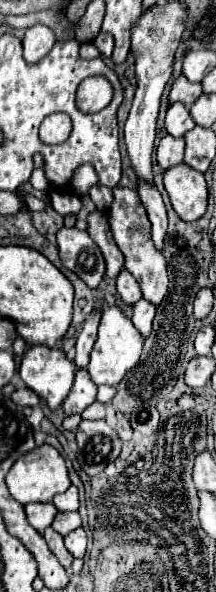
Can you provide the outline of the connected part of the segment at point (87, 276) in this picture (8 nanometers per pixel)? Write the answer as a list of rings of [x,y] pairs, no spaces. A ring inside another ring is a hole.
[[[62,227],[58,231],[58,249],[62,263],[74,271],[90,289],[96,289],[104,277],[104,257],[88,231]]]

